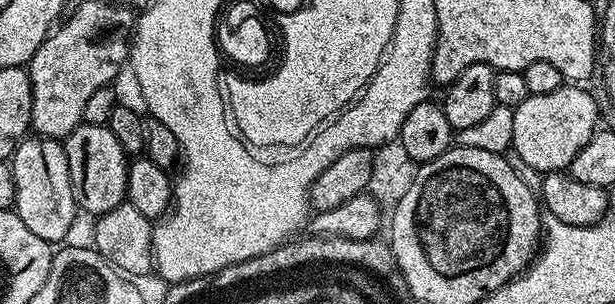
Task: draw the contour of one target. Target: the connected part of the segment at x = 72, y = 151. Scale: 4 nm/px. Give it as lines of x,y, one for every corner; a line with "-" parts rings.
80,124
74,128
65,138
63,149
69,162
69,178
71,189
75,195
76,205
87,212
92,212
92,217
98,218
117,205
127,200
127,166
129,163
128,153
123,151
121,142
113,138
111,129
106,124

